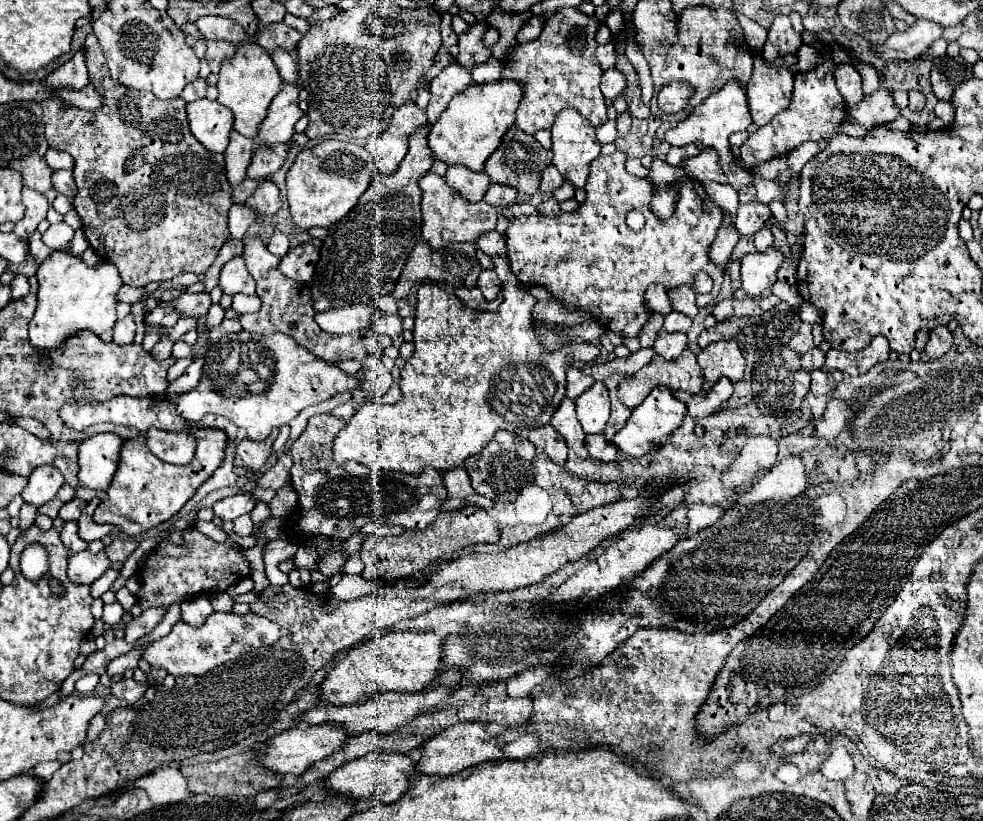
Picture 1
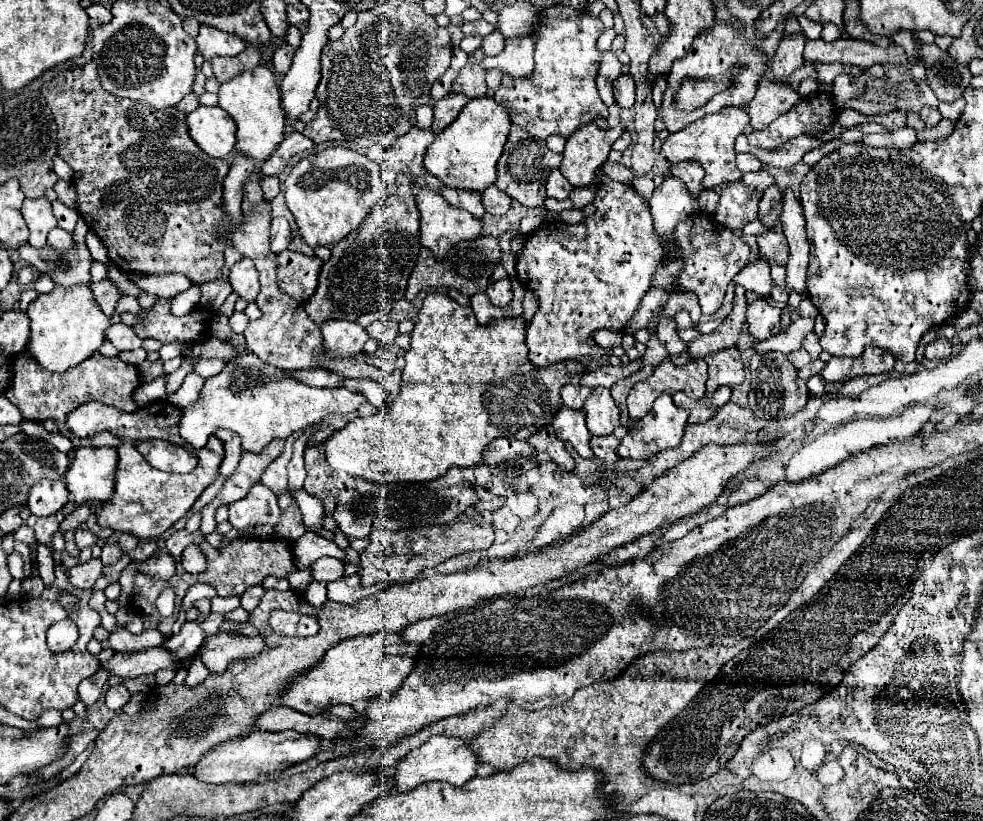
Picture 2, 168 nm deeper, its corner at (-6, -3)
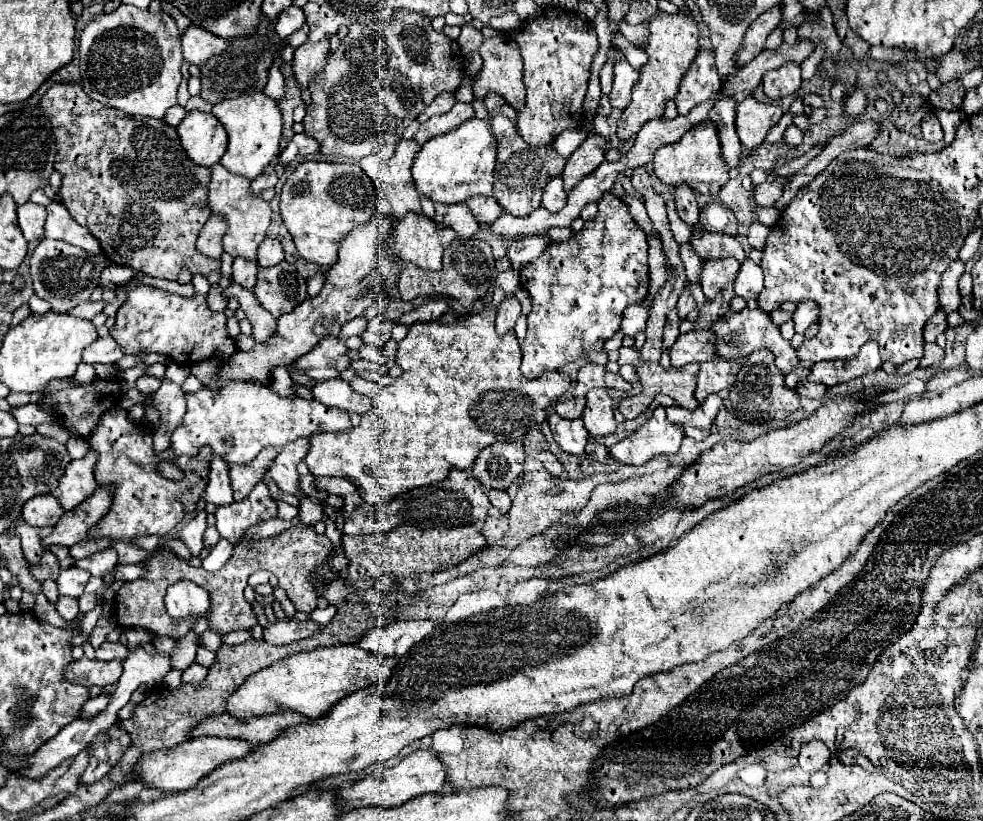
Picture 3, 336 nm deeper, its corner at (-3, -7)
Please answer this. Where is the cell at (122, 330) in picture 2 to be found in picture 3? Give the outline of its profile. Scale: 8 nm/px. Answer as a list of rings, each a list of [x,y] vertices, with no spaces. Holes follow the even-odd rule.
[[[107,335],[107,337],[99,337],[85,349],[83,361],[85,363],[117,363],[123,355],[125,351],[121,349],[121,345],[111,335]]]

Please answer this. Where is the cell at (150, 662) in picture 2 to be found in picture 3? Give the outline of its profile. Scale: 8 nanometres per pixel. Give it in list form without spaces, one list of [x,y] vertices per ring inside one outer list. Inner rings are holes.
[[[79,659],[67,667],[65,677],[73,683],[81,683],[85,687],[107,687],[119,681],[121,677],[121,659],[99,661],[99,659]]]

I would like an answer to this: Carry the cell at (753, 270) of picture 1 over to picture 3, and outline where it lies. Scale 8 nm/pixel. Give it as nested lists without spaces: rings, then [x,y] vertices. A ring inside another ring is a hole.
[[[751,259],[741,263],[741,271],[735,279],[735,293],[745,299],[757,299],[763,289],[763,271]]]

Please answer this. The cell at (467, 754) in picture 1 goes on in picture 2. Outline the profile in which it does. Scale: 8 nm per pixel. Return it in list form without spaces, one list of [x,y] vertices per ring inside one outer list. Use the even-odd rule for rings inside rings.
[[[436,735],[436,737],[430,737],[422,747],[410,751],[402,761],[394,765],[392,789],[398,793],[406,793],[428,781],[444,781],[450,785],[462,785],[474,777],[478,767],[480,763],[476,761],[476,755],[472,755],[470,747],[462,739],[448,737],[448,735]]]

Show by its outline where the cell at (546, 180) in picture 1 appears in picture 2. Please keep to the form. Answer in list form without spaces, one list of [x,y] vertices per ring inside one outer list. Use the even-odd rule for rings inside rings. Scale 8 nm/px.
[[[554,169],[548,175],[548,181],[546,181],[546,193],[548,193],[548,197],[564,201],[564,199],[568,199],[570,191],[572,191],[572,185],[566,181],[566,177],[558,169]]]

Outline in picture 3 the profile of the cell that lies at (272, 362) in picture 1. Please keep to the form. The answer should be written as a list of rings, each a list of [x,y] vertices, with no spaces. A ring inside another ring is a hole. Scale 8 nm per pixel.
[[[235,381],[235,383],[227,383],[221,389],[209,389],[203,387],[199,389],[195,395],[187,395],[187,413],[183,417],[183,421],[179,423],[179,427],[173,431],[171,437],[171,447],[175,449],[175,455],[197,455],[199,449],[203,445],[211,445],[215,453],[223,455],[229,463],[251,463],[251,459],[265,447],[273,445],[273,447],[285,447],[287,443],[291,443],[293,439],[299,437],[311,437],[315,433],[337,433],[337,431],[345,431],[351,429],[351,417],[345,409],[337,409],[337,407],[325,407],[323,403],[317,403],[317,399],[301,399],[301,397],[281,397],[279,393],[275,393],[269,385],[257,383],[257,381]]]

